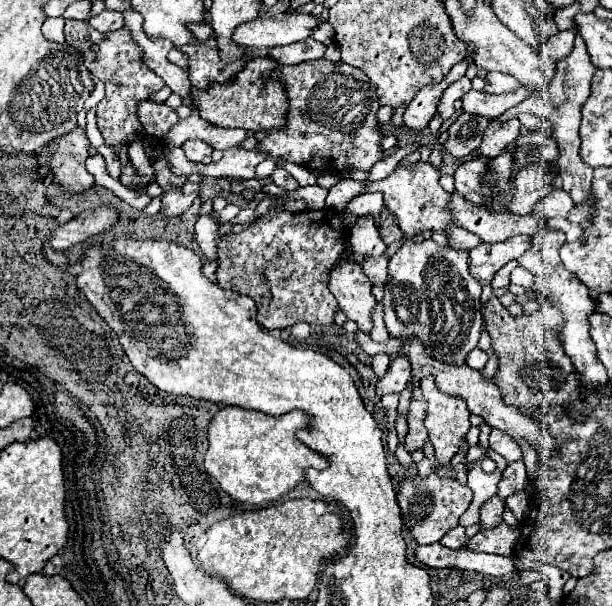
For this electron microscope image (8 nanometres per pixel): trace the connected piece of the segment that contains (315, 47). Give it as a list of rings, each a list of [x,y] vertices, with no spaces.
[[[308,38],[304,42],[298,44],[288,44],[288,46],[278,46],[272,48],[268,54],[274,60],[282,60],[282,64],[296,64],[296,62],[308,62],[314,58],[322,58],[324,56],[326,46],[322,42],[316,42],[314,38]]]

